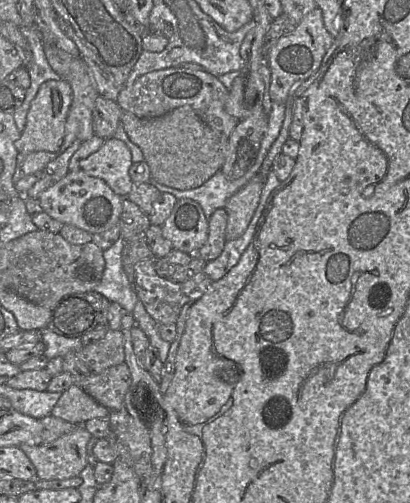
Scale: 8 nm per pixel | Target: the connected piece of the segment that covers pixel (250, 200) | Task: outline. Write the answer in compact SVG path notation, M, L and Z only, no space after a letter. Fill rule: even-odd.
M259 172L228 199L224 208L228 215L226 241L235 240L243 235L259 204L263 187L262 174Z

